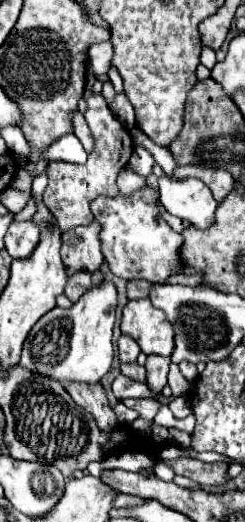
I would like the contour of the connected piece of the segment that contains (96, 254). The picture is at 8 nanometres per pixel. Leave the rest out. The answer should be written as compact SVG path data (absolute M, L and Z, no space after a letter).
M90 223L88 227L74 227L62 235L62 263L66 267L68 277L72 277L78 271L94 273L104 257L100 251L100 223Z

